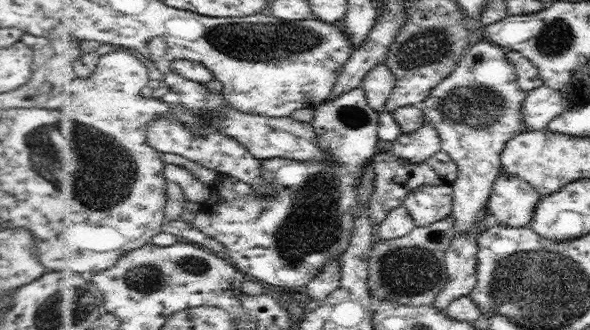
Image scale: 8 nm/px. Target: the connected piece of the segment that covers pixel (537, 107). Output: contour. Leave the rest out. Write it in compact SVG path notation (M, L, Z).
M545 84L528 91L526 101L522 103L522 116L527 131L545 129L552 119L569 110L568 97L562 91Z

